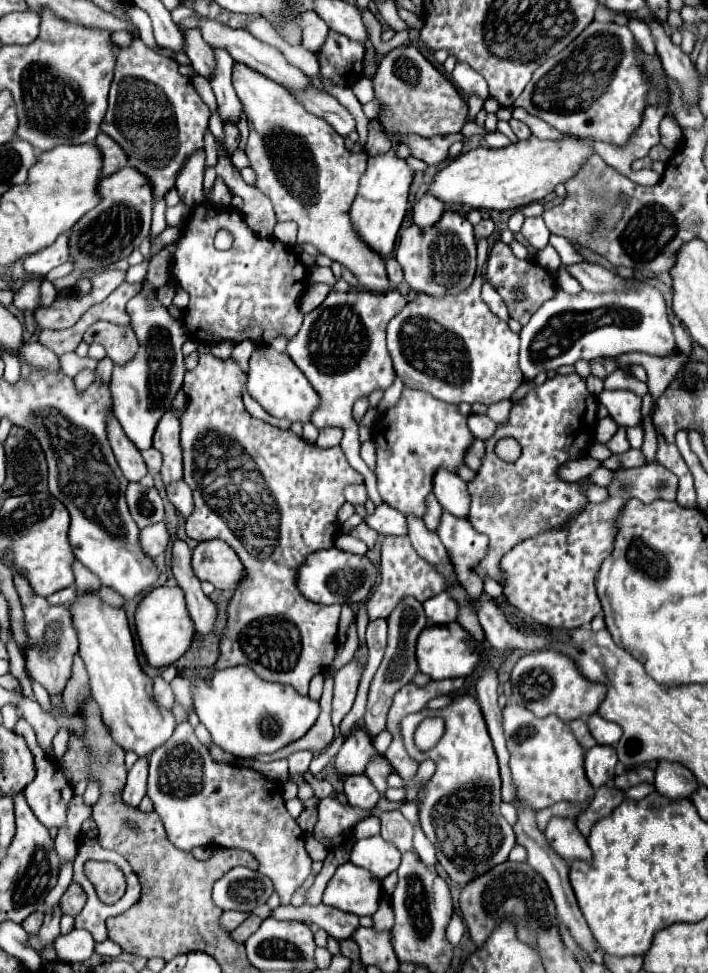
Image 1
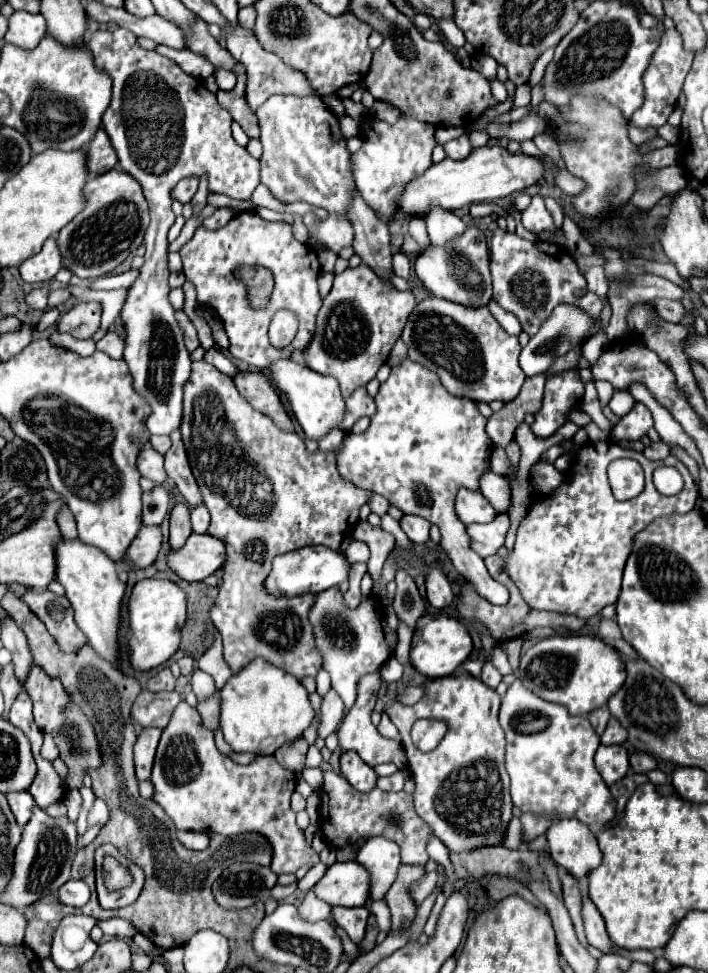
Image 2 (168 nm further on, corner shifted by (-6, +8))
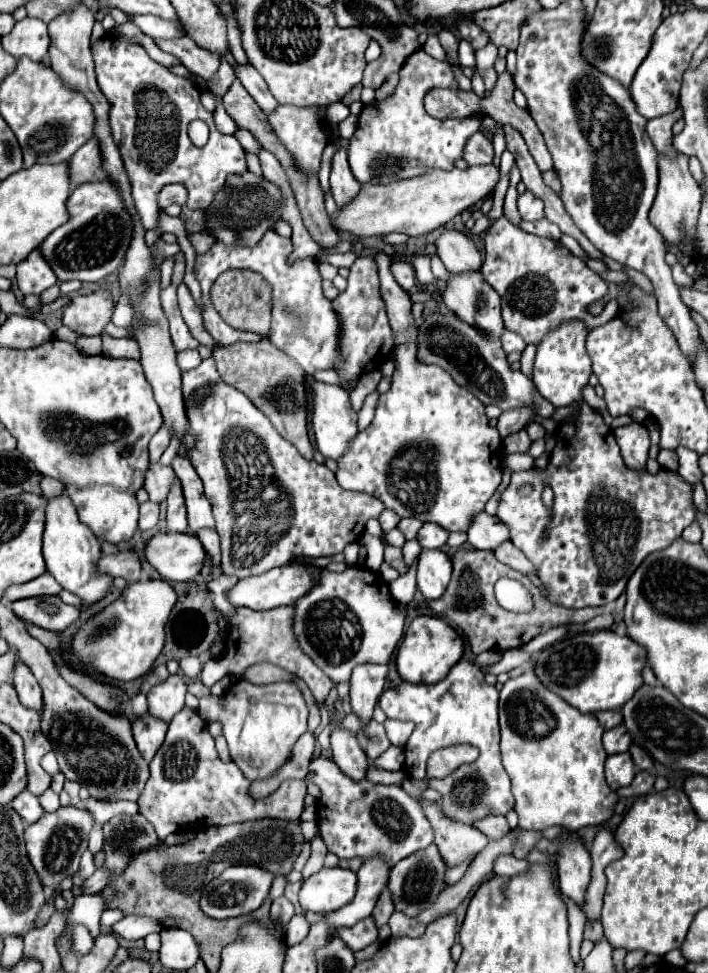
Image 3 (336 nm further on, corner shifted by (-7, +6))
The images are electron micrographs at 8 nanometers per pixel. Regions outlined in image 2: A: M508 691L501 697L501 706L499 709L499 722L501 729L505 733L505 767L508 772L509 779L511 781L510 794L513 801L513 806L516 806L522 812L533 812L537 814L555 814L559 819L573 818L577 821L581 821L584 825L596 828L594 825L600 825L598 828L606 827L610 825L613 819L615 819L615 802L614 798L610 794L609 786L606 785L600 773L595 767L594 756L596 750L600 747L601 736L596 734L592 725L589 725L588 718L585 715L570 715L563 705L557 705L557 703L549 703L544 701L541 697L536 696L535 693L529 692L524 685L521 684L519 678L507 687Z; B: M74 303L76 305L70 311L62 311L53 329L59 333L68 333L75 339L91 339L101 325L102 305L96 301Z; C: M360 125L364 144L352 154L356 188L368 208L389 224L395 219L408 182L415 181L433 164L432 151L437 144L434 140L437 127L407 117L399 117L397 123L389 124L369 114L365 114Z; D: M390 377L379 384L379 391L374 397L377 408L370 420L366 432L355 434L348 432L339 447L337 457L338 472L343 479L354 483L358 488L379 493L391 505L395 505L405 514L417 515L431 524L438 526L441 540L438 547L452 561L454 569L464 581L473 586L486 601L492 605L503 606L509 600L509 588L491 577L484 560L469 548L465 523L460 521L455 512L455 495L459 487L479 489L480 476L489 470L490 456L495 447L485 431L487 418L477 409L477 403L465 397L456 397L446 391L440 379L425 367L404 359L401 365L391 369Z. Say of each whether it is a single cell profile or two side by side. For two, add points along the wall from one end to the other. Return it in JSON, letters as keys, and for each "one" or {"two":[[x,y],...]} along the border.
{"A":"one","B":"one","C":"one","D":"one"}

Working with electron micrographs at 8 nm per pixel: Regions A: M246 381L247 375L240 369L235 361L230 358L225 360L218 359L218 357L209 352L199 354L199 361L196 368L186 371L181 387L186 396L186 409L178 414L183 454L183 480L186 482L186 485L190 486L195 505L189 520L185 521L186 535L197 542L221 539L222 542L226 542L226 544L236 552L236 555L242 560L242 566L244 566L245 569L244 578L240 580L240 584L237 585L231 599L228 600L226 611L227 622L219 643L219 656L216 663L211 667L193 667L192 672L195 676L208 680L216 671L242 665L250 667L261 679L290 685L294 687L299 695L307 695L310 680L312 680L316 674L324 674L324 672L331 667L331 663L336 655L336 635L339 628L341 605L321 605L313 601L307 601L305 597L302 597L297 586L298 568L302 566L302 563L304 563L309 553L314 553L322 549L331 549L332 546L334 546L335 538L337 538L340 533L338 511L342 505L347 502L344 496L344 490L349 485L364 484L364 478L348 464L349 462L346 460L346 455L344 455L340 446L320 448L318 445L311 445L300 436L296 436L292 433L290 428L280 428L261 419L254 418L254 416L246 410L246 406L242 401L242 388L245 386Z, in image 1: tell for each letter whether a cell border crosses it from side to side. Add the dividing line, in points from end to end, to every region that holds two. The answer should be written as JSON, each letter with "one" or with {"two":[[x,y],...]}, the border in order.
{"A":"one"}

